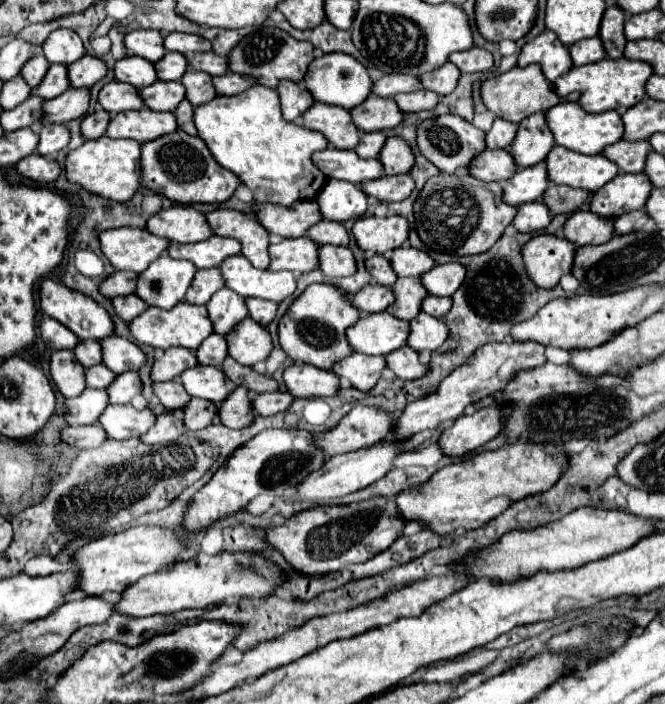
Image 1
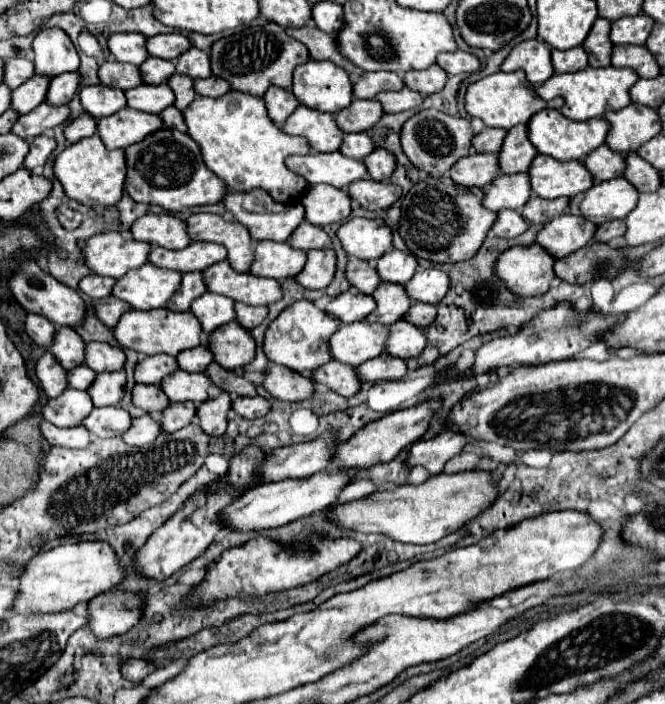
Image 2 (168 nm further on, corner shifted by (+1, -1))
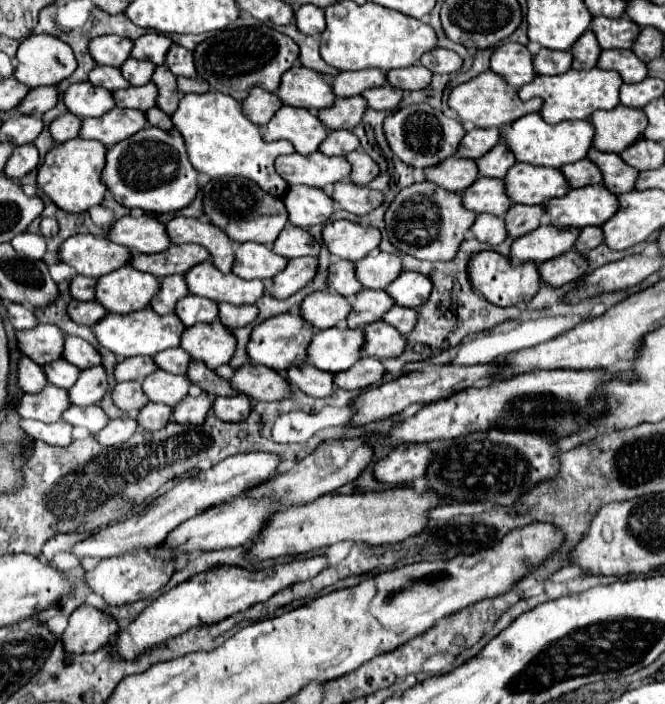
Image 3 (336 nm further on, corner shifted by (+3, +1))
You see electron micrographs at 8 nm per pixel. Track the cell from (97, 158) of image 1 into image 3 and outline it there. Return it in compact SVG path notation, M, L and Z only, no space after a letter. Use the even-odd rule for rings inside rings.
M70 139L54 149L50 149L44 157L44 163L38 169L38 185L42 191L64 211L80 213L90 209L92 205L100 205L108 187L102 181L102 171L106 165L104 143L96 143L92 139Z

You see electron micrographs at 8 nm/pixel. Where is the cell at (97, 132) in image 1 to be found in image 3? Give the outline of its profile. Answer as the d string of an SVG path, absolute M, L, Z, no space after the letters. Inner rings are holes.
M66 113L66 115L62 115L62 117L58 117L56 121L50 123L50 133L52 133L54 141L64 143L64 141L78 137L80 127L82 127L82 119L78 119L72 113Z

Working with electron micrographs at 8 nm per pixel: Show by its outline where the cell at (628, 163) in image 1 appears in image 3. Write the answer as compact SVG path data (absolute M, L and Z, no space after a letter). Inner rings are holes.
M584 157L576 163L564 165L562 173L566 175L570 187L584 187L584 185L592 185L592 183L602 181L602 171L588 157Z

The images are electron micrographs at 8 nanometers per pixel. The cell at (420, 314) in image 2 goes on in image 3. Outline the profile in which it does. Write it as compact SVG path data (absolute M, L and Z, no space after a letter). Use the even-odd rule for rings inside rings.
M394 305L392 311L388 311L388 315L384 315L384 321L390 323L392 327L396 327L398 331L402 331L404 335L408 335L418 323L418 311Z

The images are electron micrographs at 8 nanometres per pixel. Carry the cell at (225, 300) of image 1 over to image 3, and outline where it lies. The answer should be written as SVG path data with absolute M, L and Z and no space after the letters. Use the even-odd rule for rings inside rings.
M186 295L178 301L176 315L186 327L192 327L196 323L212 323L218 319L218 303L208 297Z

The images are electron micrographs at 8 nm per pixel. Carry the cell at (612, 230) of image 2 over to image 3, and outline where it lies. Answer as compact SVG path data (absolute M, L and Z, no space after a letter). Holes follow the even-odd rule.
M596 225L584 227L582 233L580 233L580 239L576 241L576 251L580 251L580 253L586 255L590 249L598 247L600 243L604 243L604 233L602 233L602 229L596 227Z

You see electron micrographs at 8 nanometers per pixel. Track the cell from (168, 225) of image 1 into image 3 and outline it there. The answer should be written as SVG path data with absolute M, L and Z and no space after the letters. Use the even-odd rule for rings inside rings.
M148 213L138 219L130 215L118 219L108 237L114 243L130 247L132 253L160 253L172 245L166 225Z

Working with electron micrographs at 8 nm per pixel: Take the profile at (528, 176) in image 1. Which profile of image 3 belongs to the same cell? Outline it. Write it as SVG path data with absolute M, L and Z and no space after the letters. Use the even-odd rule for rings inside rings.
M478 177L476 183L464 191L462 199L464 207L468 207L474 213L492 213L500 217L504 217L512 205L506 193L504 179L492 177Z

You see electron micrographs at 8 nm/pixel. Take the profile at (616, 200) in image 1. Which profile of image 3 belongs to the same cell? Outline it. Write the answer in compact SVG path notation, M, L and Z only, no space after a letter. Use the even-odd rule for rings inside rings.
M602 183L570 189L568 195L550 199L546 205L552 225L580 229L588 225L604 225L618 209L618 195L608 191Z

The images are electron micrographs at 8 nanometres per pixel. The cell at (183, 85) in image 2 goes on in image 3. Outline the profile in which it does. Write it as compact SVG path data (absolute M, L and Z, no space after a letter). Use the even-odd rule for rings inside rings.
M158 67L152 75L152 81L158 85L158 107L172 115L172 111L176 111L178 101L180 101L180 91L176 85L176 77L166 69L166 67Z

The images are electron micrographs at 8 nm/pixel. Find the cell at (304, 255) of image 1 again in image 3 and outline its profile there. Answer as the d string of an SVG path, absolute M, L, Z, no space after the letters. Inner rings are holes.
M238 243L236 263L232 273L242 279L266 279L274 277L288 265L288 259L276 255L268 245L262 243Z

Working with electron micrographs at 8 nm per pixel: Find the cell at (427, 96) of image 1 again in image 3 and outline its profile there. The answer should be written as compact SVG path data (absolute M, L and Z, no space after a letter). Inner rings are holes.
M388 85L364 91L364 99L368 101L368 107L378 109L378 111L398 109L402 97L404 97L404 91L400 87L388 87Z

